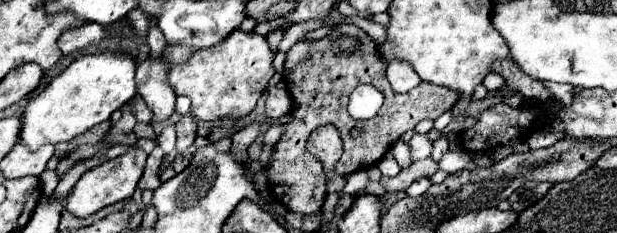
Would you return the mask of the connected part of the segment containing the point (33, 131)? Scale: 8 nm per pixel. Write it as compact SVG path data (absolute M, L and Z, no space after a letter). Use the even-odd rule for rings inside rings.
M99 52L73 60L67 70L55 76L47 88L33 98L21 118L19 142L29 150L39 150L45 144L69 142L87 132L95 124L109 120L111 112L119 110L135 96L135 62L127 52Z

